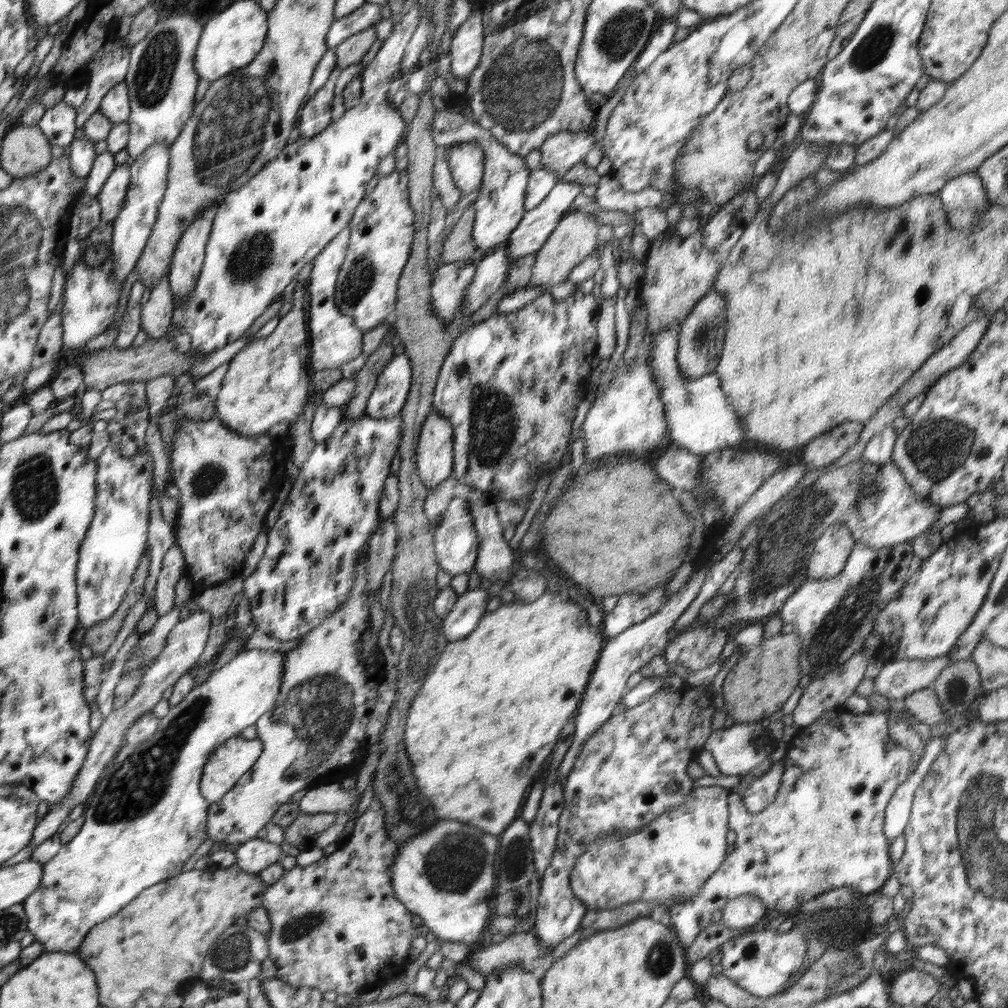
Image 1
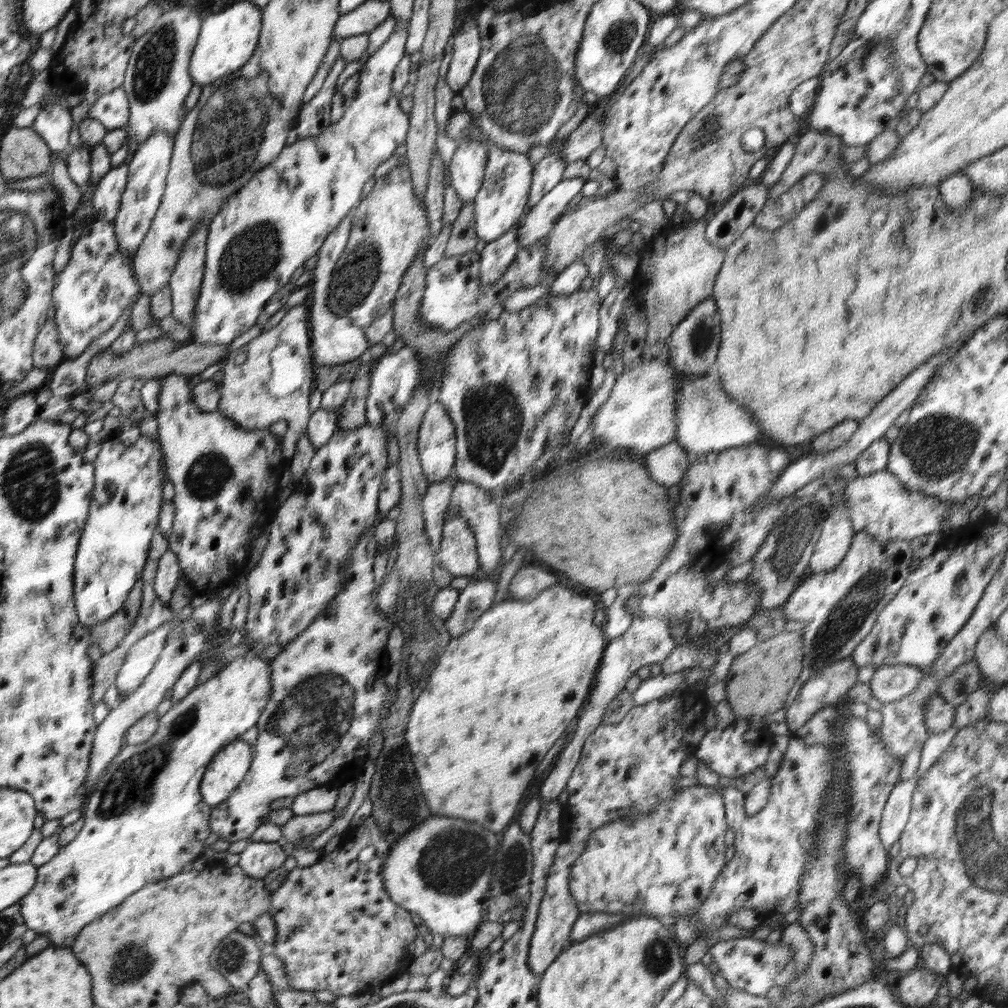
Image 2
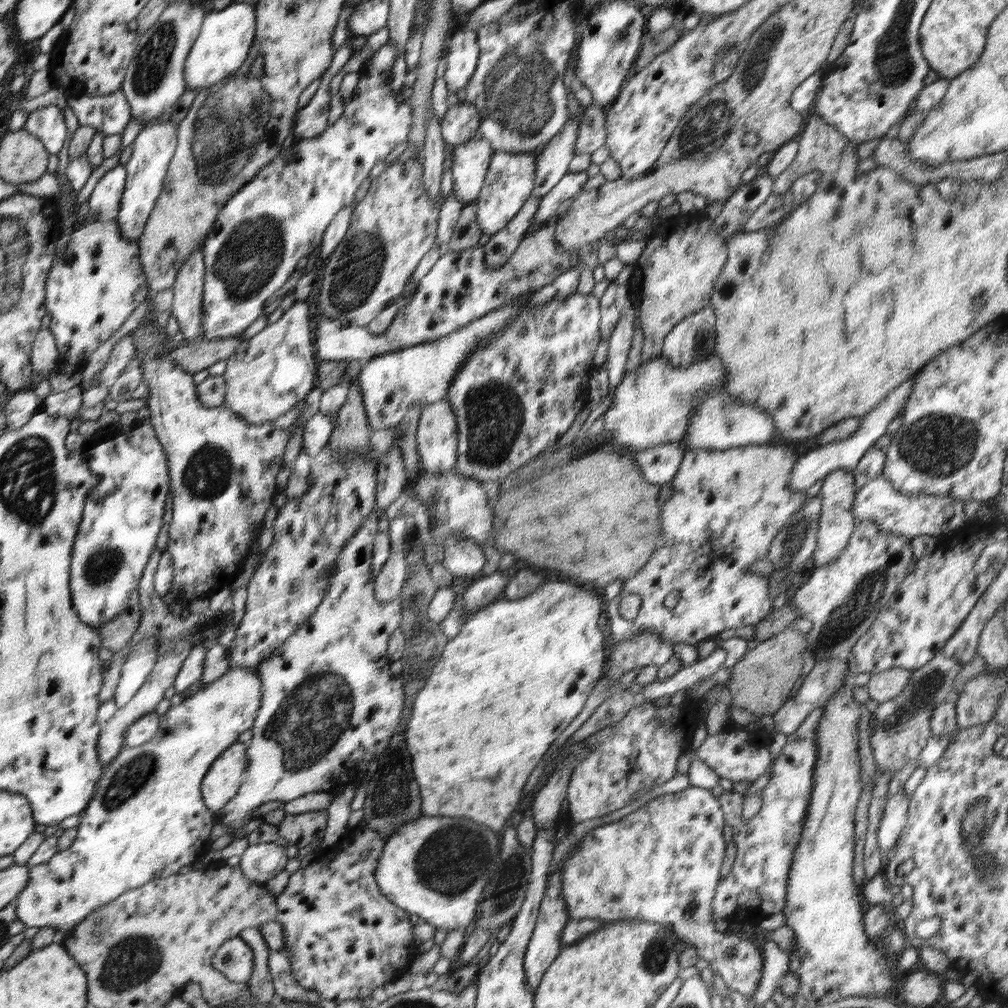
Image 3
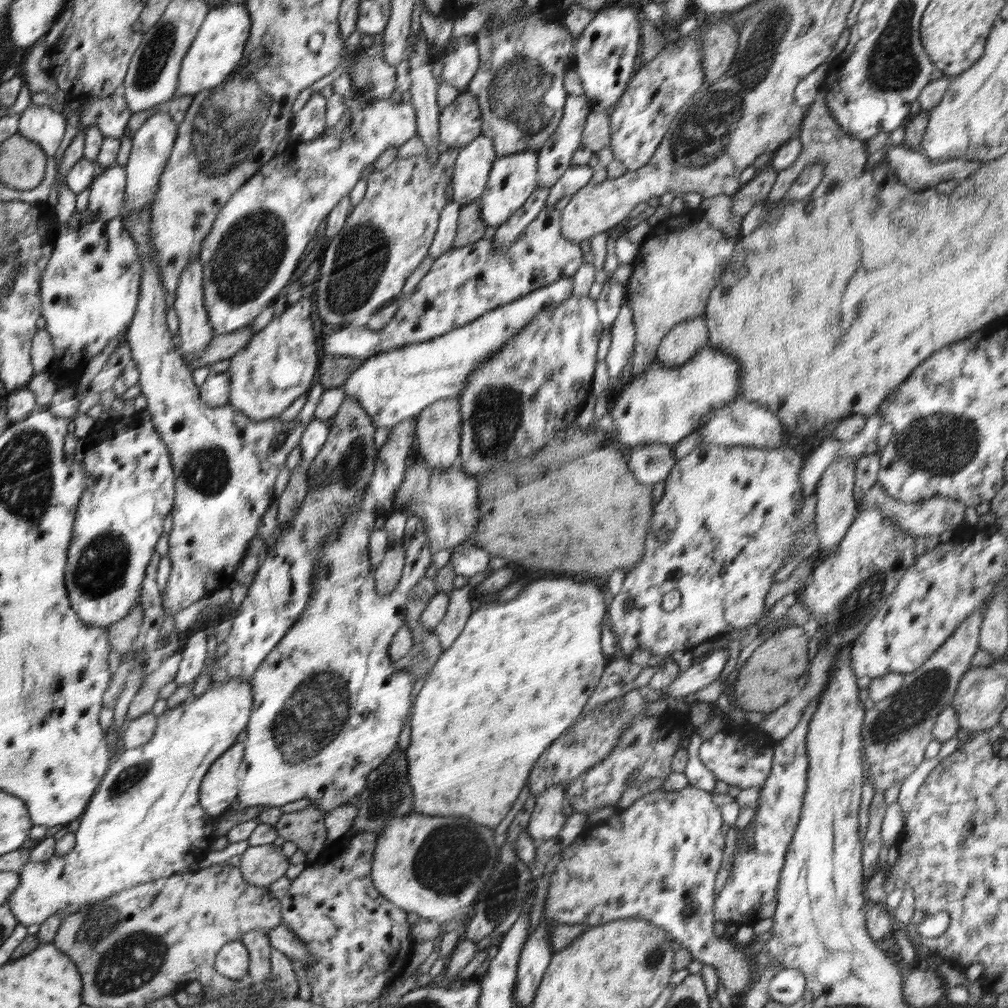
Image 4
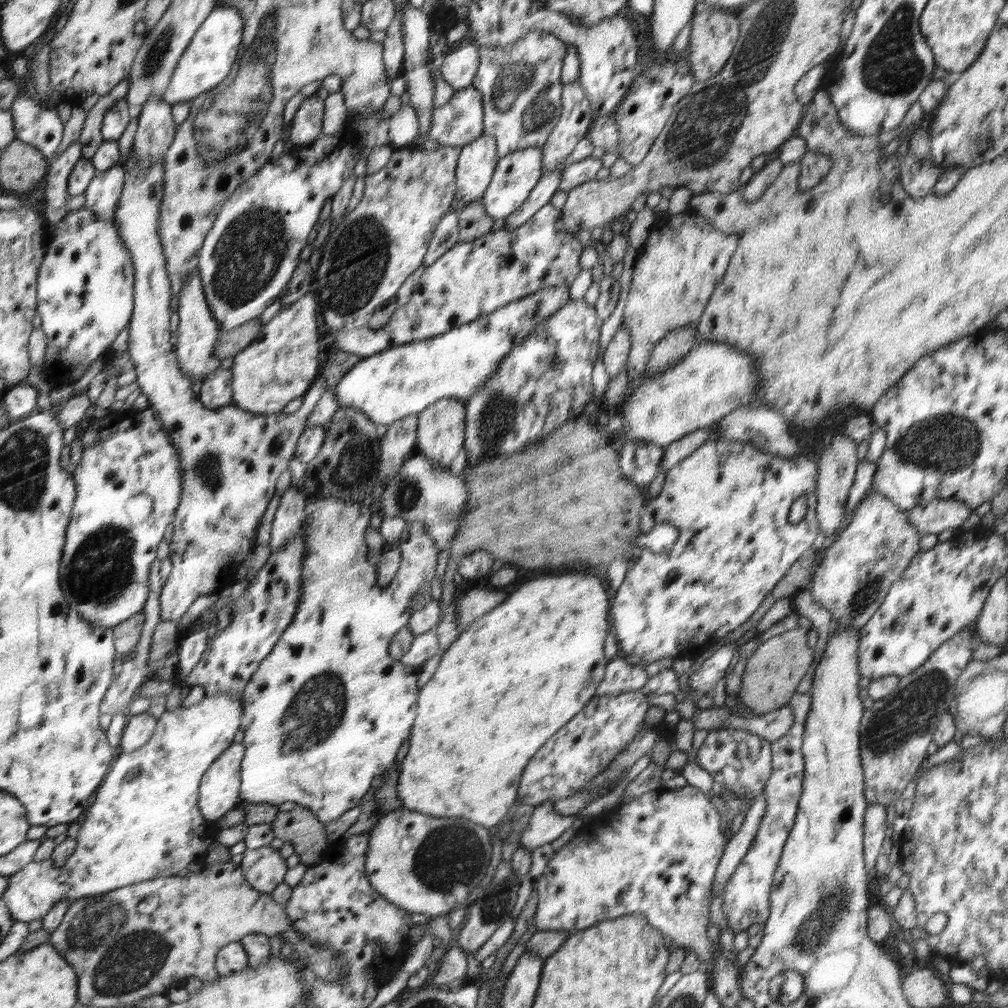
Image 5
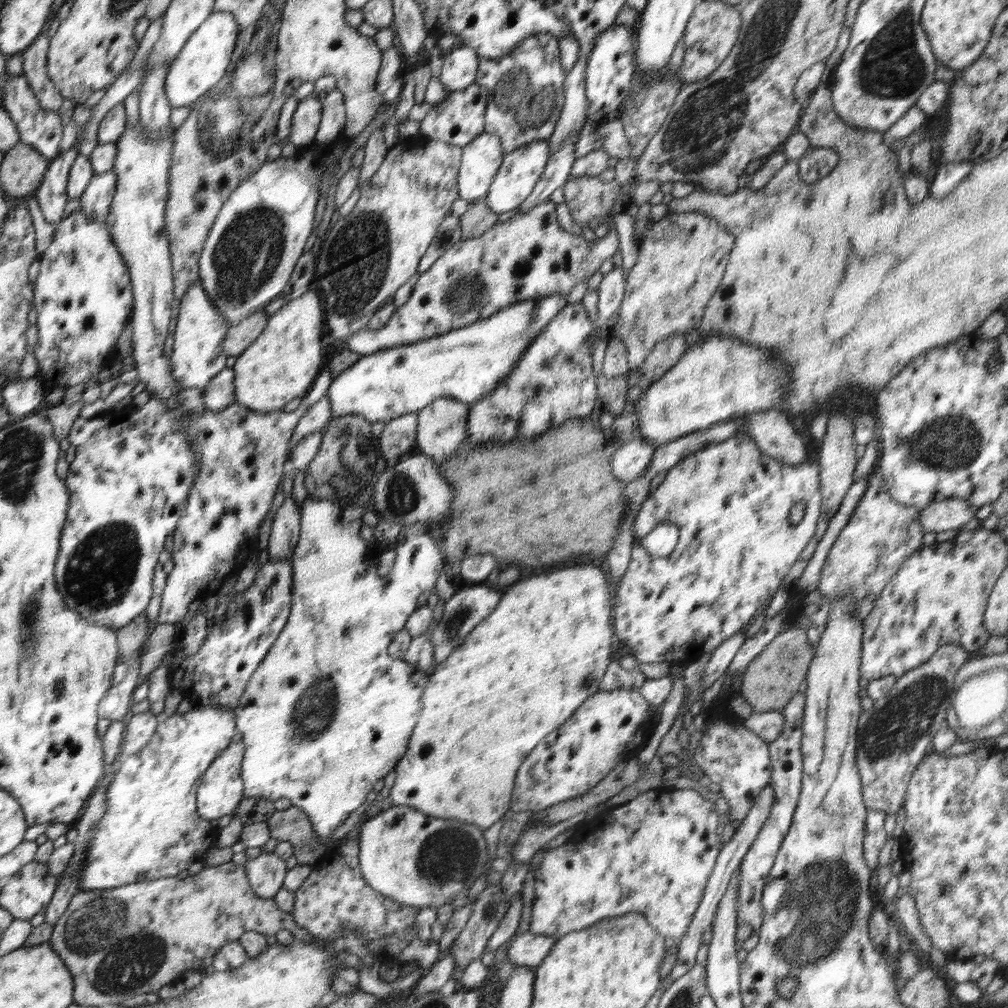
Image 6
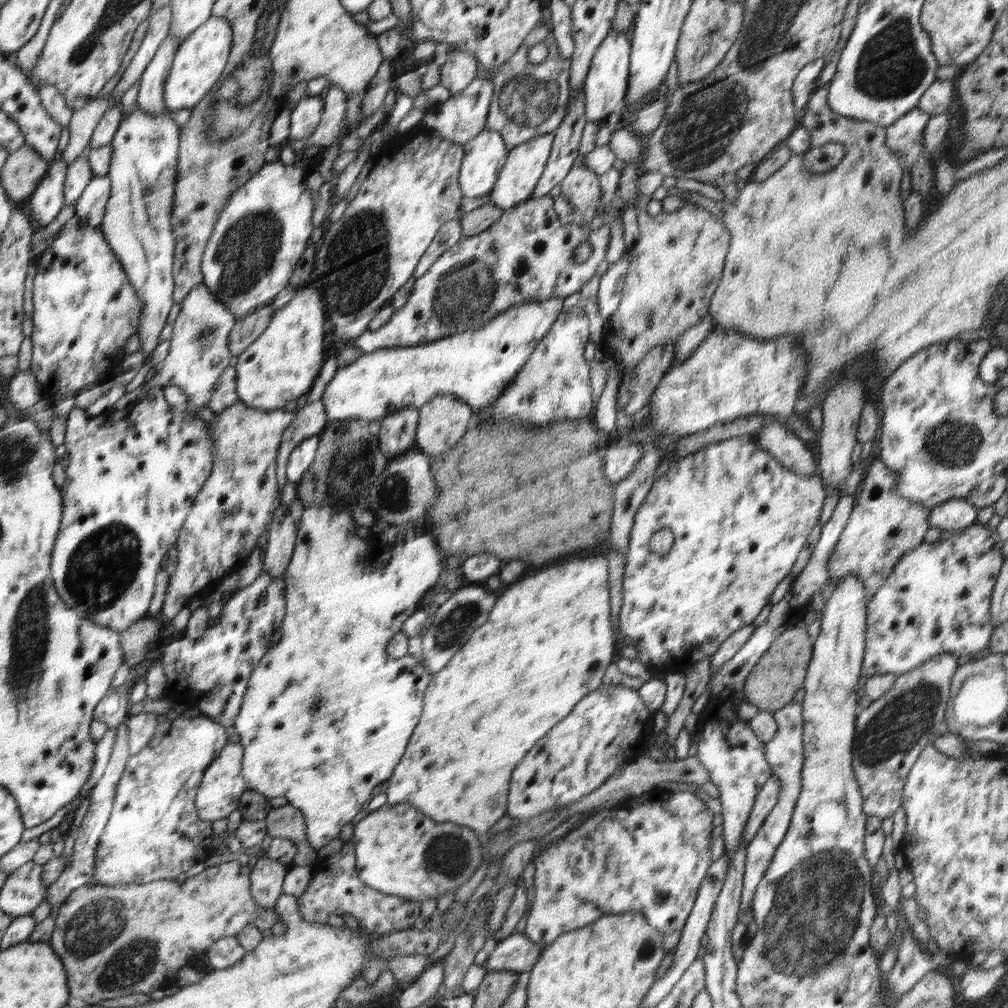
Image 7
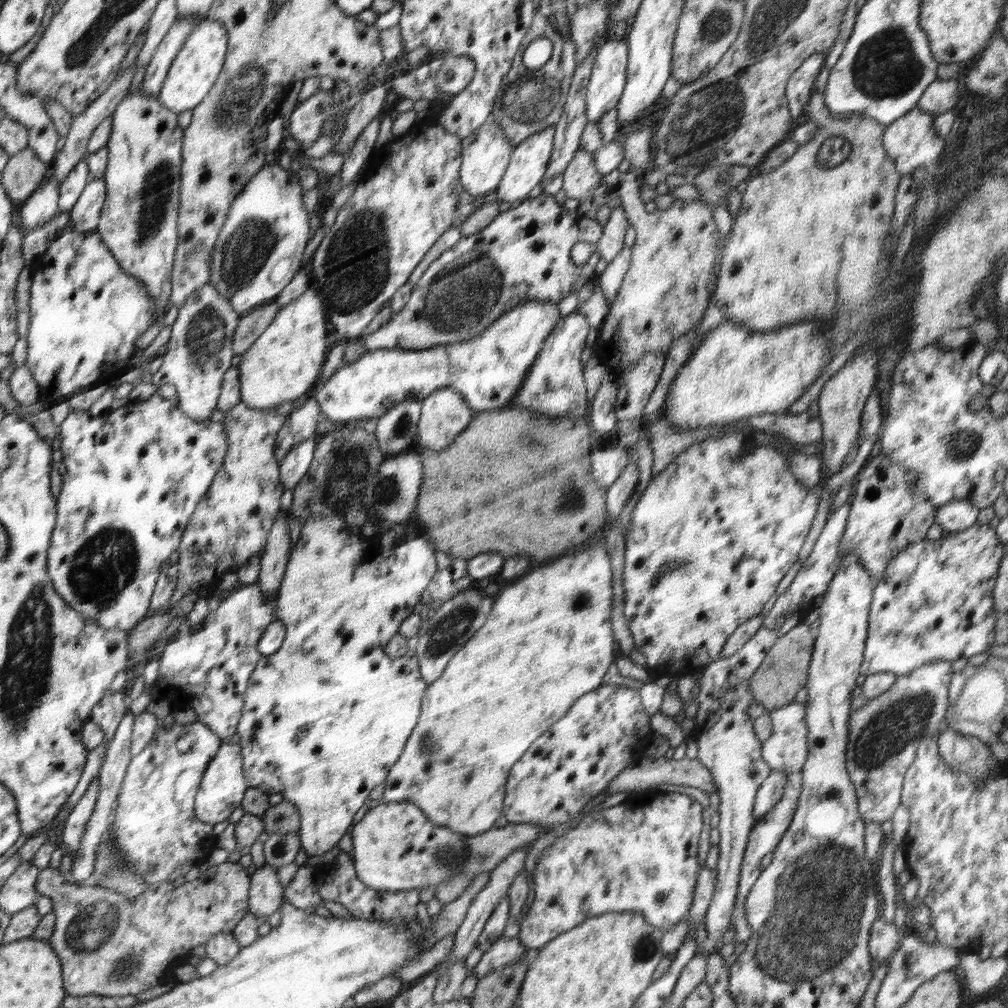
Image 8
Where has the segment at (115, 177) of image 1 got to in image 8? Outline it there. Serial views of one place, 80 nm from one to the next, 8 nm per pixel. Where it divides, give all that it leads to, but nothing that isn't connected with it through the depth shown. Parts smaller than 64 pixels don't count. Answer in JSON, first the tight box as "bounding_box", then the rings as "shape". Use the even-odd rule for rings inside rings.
{"bounding_box":[68,178,106,234],"shape":[[[103,178],[90,179],[77,204],[69,210],[68,230],[88,234],[96,231],[100,211],[105,201],[106,185]]]}

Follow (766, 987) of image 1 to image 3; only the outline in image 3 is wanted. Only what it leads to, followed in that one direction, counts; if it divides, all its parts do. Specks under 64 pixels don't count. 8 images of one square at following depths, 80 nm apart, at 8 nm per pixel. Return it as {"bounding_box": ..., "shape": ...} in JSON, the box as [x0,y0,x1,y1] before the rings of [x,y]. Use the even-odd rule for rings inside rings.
{"bounding_box":[560,786,763,997],"shape":[[[692,786],[685,788],[683,791],[657,796],[645,803],[636,811],[622,817],[618,821],[605,824],[592,829],[577,845],[574,854],[562,865],[561,889],[560,896],[565,900],[567,906],[567,915],[570,920],[580,920],[582,918],[595,918],[601,920],[604,924],[617,922],[627,919],[638,919],[641,921],[656,922],[659,924],[671,924],[673,932],[681,943],[694,947],[700,960],[708,960],[708,964],[720,974],[720,978],[724,980],[727,988],[732,988],[740,992],[740,994],[750,997],[750,995],[758,988],[763,973],[763,951],[753,943],[753,938],[728,936],[726,933],[716,931],[714,928],[713,916],[711,915],[711,902],[713,901],[716,887],[720,882],[720,867],[724,862],[725,849],[727,847],[722,831],[724,828],[724,814],[720,808],[720,801],[711,793],[711,789]]]}

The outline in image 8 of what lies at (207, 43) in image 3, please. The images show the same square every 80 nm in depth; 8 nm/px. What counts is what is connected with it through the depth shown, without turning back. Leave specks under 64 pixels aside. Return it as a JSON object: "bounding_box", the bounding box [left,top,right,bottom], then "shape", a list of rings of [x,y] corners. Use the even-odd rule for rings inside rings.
{"bounding_box":[158,20,228,114],"shape":[[[202,20],[196,30],[186,39],[184,46],[170,65],[168,74],[158,94],[158,103],[178,114],[197,108],[214,86],[224,68],[228,35],[223,23],[218,20]]]}

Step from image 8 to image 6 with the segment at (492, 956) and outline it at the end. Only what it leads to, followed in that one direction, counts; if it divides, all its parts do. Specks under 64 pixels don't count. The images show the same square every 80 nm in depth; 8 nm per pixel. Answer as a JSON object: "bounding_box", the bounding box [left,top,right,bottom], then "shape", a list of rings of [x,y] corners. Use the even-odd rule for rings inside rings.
{"bounding_box":[502,930,558,969],"shape":[[[529,930],[519,935],[515,935],[511,938],[510,945],[508,946],[506,958],[502,961],[510,962],[513,968],[516,969],[518,966],[534,966],[537,967],[544,959],[545,956],[549,953],[549,950],[555,945],[555,942],[558,938],[553,936],[542,936],[538,934],[532,934]]]}

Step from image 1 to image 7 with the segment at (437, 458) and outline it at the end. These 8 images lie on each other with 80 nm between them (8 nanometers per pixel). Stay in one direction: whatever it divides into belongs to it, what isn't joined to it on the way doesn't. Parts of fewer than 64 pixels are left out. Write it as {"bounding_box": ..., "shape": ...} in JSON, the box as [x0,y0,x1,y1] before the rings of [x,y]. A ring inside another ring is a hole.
{"bounding_box":[415,394,475,456],"shape":[[[443,394],[430,399],[418,409],[419,421],[415,436],[419,450],[427,455],[440,456],[453,447],[473,424],[475,410],[455,394]]]}

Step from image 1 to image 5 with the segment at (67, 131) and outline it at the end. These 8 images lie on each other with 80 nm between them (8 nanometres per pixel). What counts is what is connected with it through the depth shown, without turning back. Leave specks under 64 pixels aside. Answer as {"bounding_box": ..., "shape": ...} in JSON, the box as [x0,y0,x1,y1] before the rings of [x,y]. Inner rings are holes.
{"bounding_box":[9,91,65,162],"shape":[[[20,91],[9,112],[14,118],[16,139],[37,147],[49,162],[55,162],[65,127],[57,111],[45,110],[38,101]]]}

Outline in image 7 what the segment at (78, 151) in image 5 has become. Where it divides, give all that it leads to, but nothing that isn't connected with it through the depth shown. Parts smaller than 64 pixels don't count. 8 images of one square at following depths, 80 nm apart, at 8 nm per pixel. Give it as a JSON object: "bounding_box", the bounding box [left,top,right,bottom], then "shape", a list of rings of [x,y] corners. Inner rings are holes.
{"bounding_box":[25,156,68,225],"shape":[[[58,156],[53,160],[45,180],[37,186],[37,192],[25,204],[29,218],[35,220],[38,225],[50,224],[49,222],[52,222],[64,208],[63,194],[67,170],[68,163]]]}

